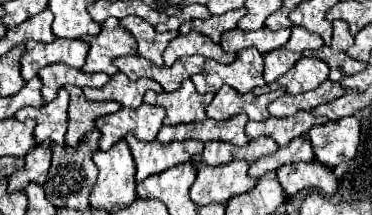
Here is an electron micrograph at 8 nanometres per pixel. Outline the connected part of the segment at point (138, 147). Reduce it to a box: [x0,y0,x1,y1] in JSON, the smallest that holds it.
[126,135,204,183]

